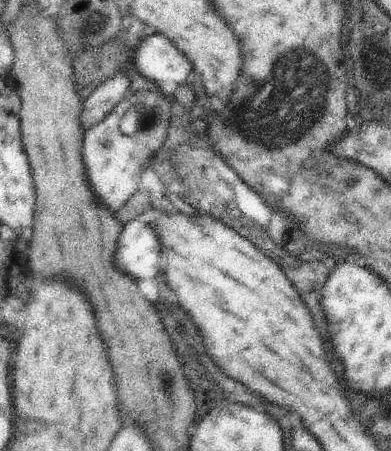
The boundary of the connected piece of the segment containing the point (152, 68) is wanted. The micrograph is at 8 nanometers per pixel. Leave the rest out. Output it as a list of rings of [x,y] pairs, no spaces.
[[[154,34],[140,41],[136,48],[136,69],[158,84],[174,81],[181,86],[195,71],[190,56],[166,35]]]

